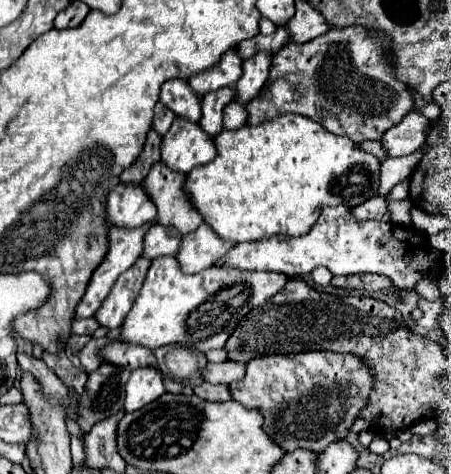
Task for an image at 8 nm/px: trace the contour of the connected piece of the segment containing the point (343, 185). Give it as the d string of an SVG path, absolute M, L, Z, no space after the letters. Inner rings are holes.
M291 115L279 117L279 121L267 121L267 125L245 125L235 131L223 129L215 137L215 147L217 157L193 169L185 179L183 191L217 237L229 243L261 241L275 235L307 235L323 207L341 203L357 207L375 197L379 189L379 159L361 151L353 141L347 141L347 137L327 133L307 117Z

